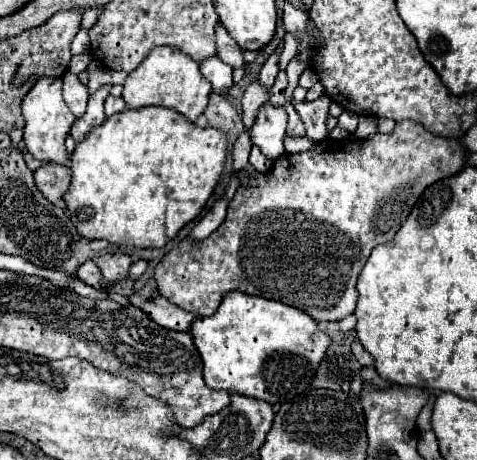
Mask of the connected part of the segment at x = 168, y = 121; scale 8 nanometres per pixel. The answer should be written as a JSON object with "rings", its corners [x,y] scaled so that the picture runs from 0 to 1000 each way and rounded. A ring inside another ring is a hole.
{"rings":[[[344,230],[260,239],[222,257],[210,278],[159,317],[151,335],[151,396],[134,422],[147,478],[184,522],[218,517],[231,530],[281,539],[344,539],[394,483],[403,483],[457,404],[474,361],[478,296],[453,278],[415,278],[390,252]]]}

